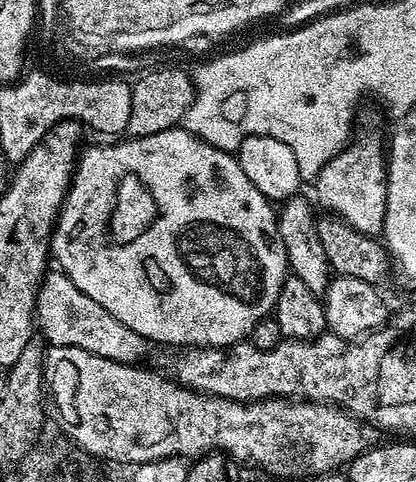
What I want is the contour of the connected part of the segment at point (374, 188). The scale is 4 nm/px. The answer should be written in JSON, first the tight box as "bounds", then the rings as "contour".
{"bounds":[314,131,388,236],"contour":[[[376,131],[365,135],[357,134],[344,150],[336,154],[323,167],[314,180],[316,186],[315,202],[325,207],[337,219],[343,219],[358,233],[379,236],[384,229],[386,197],[388,196],[388,165],[386,162],[386,143],[380,140]]]}

